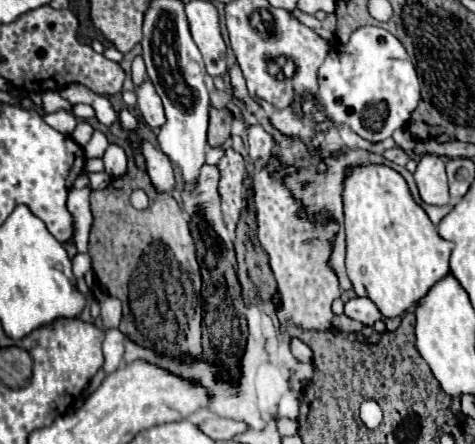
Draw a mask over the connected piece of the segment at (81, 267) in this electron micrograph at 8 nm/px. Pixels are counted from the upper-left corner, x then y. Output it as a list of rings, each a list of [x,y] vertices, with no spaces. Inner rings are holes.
[[[78,252],[78,254],[72,258],[72,272],[74,272],[76,278],[80,280],[88,270],[90,270],[90,256]]]

